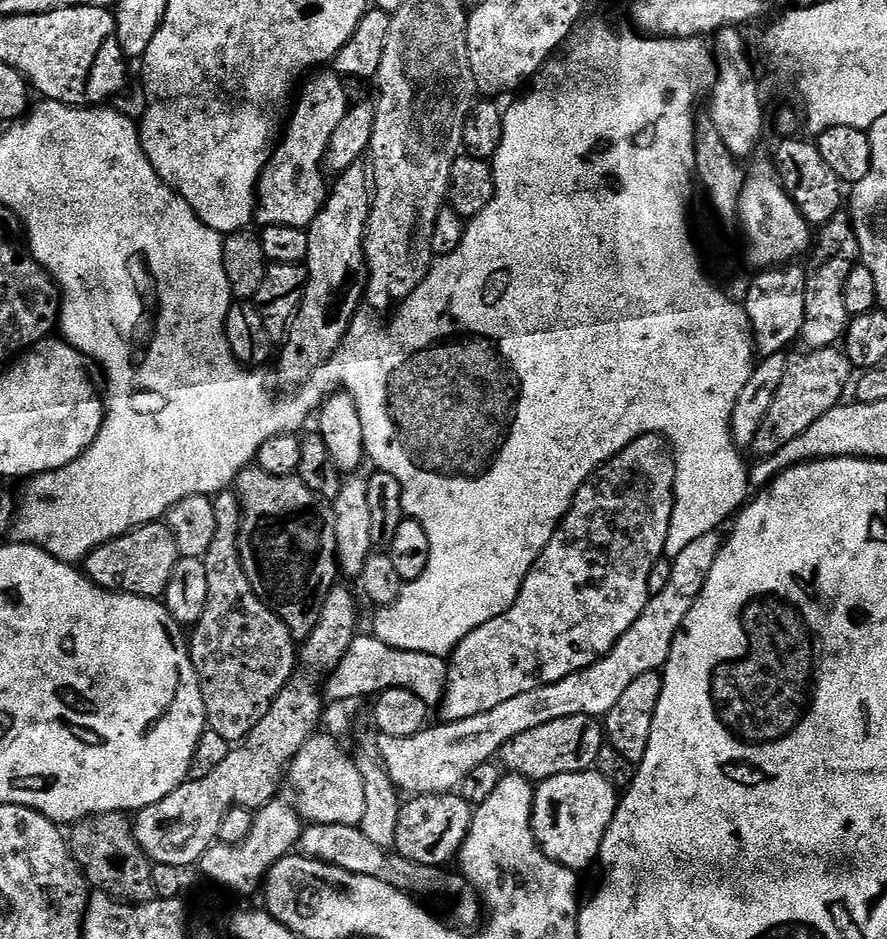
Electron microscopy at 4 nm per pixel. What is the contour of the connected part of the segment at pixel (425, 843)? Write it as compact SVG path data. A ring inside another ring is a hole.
M458 794L411 797L400 805L395 851L410 862L419 864L444 866L447 860L455 861L464 839L468 837L473 811L473 805L466 803Z

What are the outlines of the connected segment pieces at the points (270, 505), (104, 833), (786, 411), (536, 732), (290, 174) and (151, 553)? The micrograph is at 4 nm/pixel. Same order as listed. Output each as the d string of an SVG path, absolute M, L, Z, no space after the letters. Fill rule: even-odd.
M255 466L243 468L240 475L236 477L234 491L240 498L240 537L238 538L238 550L242 558L242 566L246 578L250 578L250 586L254 586L254 594L258 594L260 601L267 606L276 617L285 624L290 630L292 639L297 642L307 640L308 635L314 630L314 626L318 626L318 618L322 614L322 606L326 602L326 594L337 583L338 565L336 563L336 543L334 542L334 518L332 517L331 507L320 497L314 494L314 490L310 490L310 486L306 486L306 482L302 482L299 476L293 474L291 476L275 476L274 474L266 474L266 470Z
M103 812L71 825L66 839L72 856L86 873L91 887L125 904L145 904L156 899L152 861L138 846L133 821L123 812Z
M836 346L800 350L797 356L789 355L787 362L782 383L774 393L774 402L766 418L762 418L762 426L758 426L758 434L751 446L751 451L760 456L772 456L784 447L795 445L811 424L819 425L825 414L845 399L844 387L847 384L849 387L854 376L852 363Z
M597 717L557 718L555 722L546 722L546 726L518 734L518 738L514 738L504 748L502 764L509 773L525 776L527 780L549 780L558 774L589 771L595 765L598 750L602 750L605 743L604 725Z
M320 70L316 74L317 76L301 90L300 101L297 102L296 109L292 112L292 121L289 122L288 129L285 132L283 129L282 139L275 145L272 157L268 159L268 165L260 172L260 180L256 183L255 192L256 210L254 220L257 225L294 226L307 230L314 222L316 215L324 209L324 201L327 200L330 191L326 180L324 184L325 173L322 171L324 155L328 149L330 134L334 134L338 122L347 114L350 101L344 89L344 80L335 71Z
M153 522L127 532L124 536L114 538L109 544L98 546L82 562L84 575L90 577L100 588L111 592L128 592L131 596L163 597L166 586L170 582L170 574L174 574L174 566L180 561L178 542L169 530L167 523Z

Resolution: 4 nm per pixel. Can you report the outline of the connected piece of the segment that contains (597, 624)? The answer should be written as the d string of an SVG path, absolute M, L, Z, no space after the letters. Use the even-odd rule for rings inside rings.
M645 432L630 440L625 448L620 449L619 454L610 458L604 464L599 465L592 473L590 479L580 487L570 510L562 518L562 522L554 530L550 542L540 551L540 556L534 562L530 574L522 582L522 590L518 598L498 618L490 618L478 630L466 634L462 642L452 651L448 660L448 685L442 711L443 719L461 720L462 718L474 718L478 714L486 714L486 710L494 710L494 706L502 706L502 702L510 702L510 698L518 698L518 694L526 694L526 690L534 690L538 686L546 686L554 682L562 682L571 672L582 670L590 666L595 660L601 660L608 655L609 650L638 622L642 610L648 605L648 583L650 582L650 570L654 570L654 562L658 562L665 555L667 534L670 531L671 512L675 506L675 458L671 447L663 436L655 432Z

